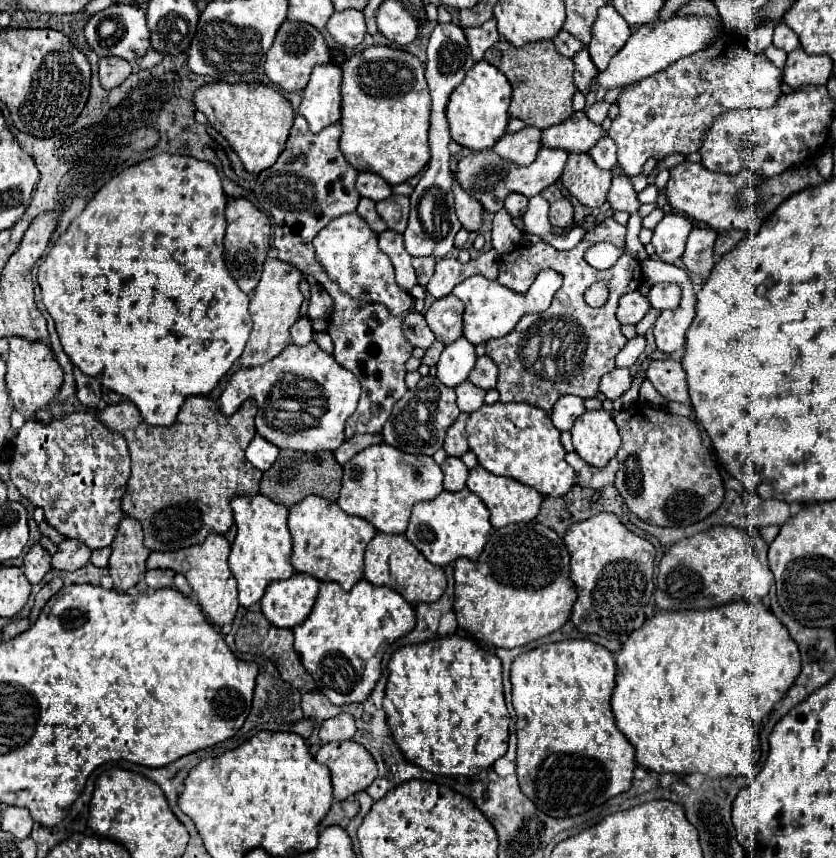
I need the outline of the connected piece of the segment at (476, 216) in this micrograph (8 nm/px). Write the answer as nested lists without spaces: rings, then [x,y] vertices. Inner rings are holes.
[[[454,181],[454,201],[456,201],[456,215],[462,227],[470,233],[476,233],[482,227],[482,207],[472,199],[462,187]]]

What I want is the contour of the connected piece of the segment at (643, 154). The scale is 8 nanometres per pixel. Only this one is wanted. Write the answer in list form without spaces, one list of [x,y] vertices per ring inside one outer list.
[[[716,33],[714,43],[704,47],[702,51],[678,59],[672,63],[672,67],[666,67],[664,71],[642,79],[640,83],[628,87],[624,93],[620,93],[616,105],[620,107],[620,115],[612,121],[610,127],[610,137],[618,145],[618,165],[628,177],[640,175],[644,163],[650,157],[662,159],[672,153],[694,153],[702,145],[702,135],[708,131],[708,127],[714,123],[714,119],[726,111],[732,109],[768,109],[774,107],[782,95],[780,89],[782,83],[782,71],[774,67],[768,57],[762,55],[752,55],[748,47],[734,35],[728,33]]]

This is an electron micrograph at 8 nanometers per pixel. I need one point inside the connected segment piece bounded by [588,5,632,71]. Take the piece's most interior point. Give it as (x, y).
(610, 33)

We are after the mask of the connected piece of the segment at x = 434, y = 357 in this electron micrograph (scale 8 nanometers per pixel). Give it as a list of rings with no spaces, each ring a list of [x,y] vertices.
[[[434,341],[434,345],[432,345],[430,349],[426,349],[426,357],[422,359],[422,363],[426,363],[428,367],[436,367],[436,363],[438,363],[438,359],[440,359],[440,353],[442,353],[442,349],[444,349],[444,343]]]

